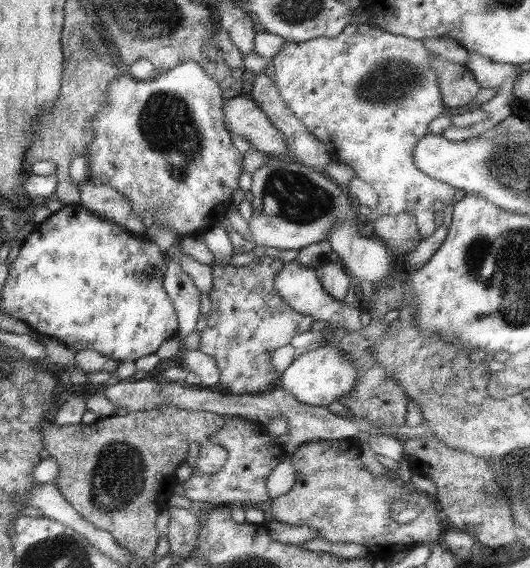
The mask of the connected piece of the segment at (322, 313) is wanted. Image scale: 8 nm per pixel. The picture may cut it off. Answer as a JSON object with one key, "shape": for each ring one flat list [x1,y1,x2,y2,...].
{"shape":[[295,260,284,263,274,278,273,286,281,301,287,307,290,307,290,310,310,317,314,321,324,321,326,324,339,324,344,333,362,331,362,325,359,321,362,305,351,305,349,307,343,302,338,302,333,297,330,297,324,291,320,281,318,281,315,270,302,267]]}

